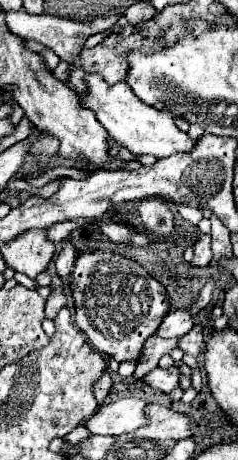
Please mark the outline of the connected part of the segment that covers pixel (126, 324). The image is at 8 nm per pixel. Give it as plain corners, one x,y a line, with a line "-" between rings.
82,252
76,258
74,272
70,276
70,288
74,296
76,306
76,324
78,328
88,336
90,344
104,354
110,354
118,362
126,360
140,360
144,342
154,336
158,326
162,324
164,316
170,312
170,300
166,294
166,288
154,280
142,266
138,266
134,260
124,258
114,252

